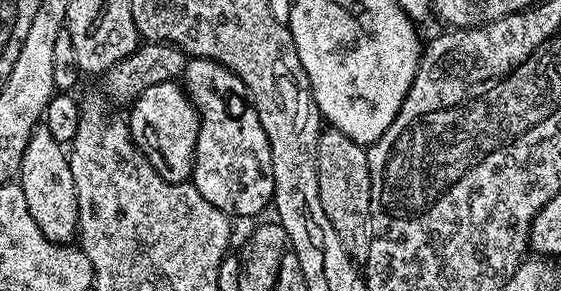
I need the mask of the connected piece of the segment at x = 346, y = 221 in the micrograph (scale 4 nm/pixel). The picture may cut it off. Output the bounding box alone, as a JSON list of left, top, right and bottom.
[316,130,372,250]

